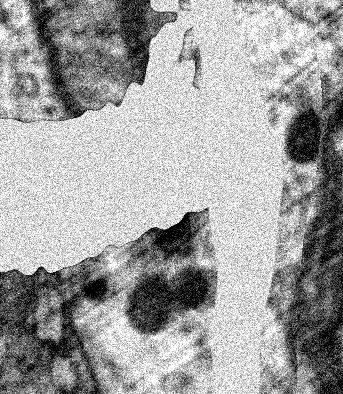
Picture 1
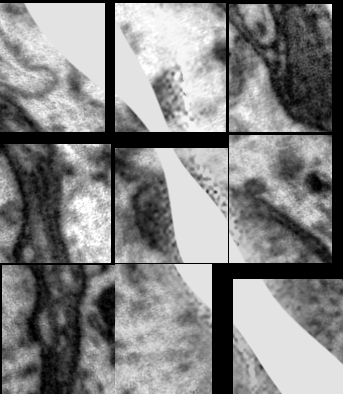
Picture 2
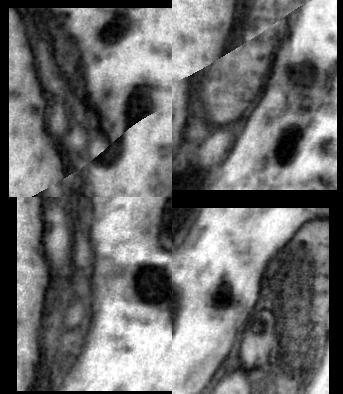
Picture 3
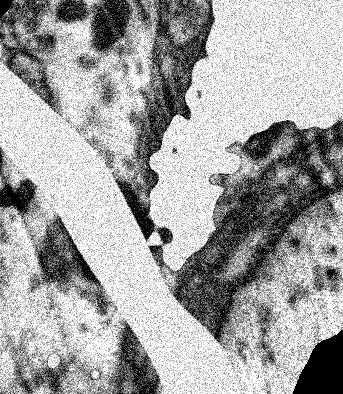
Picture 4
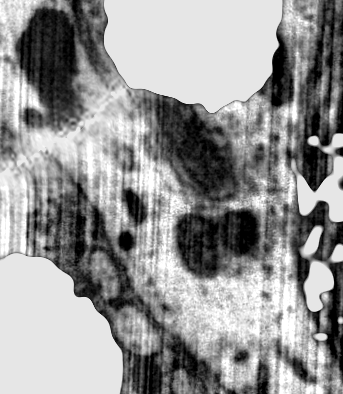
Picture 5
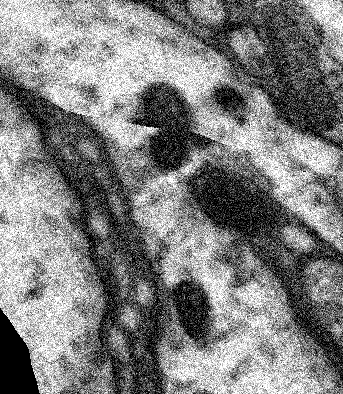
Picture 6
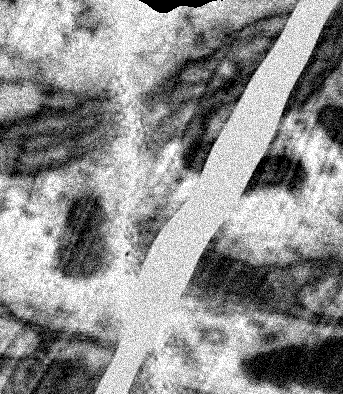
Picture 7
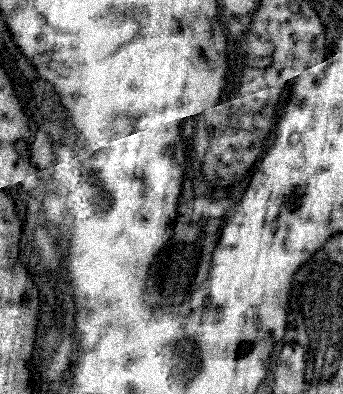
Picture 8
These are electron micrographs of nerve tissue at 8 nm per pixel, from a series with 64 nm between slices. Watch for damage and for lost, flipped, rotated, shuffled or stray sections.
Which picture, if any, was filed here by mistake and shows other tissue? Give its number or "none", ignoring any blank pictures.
none

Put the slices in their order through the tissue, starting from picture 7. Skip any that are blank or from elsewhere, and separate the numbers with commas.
7, 5, 4, 3, 6, 1, 8, 2

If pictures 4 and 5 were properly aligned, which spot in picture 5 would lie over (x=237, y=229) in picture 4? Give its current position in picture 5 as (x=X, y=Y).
(x=317, y=163)

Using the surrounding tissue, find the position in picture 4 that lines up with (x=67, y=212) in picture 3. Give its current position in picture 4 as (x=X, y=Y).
(x=249, y=231)

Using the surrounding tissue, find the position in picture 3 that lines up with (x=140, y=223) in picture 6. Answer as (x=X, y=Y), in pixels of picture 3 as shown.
(x=96, y=225)

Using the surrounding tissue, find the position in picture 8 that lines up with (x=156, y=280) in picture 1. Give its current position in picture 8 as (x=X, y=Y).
(x=184, y=334)

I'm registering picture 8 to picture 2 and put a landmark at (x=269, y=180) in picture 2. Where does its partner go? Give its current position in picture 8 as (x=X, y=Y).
(x=255, y=219)

